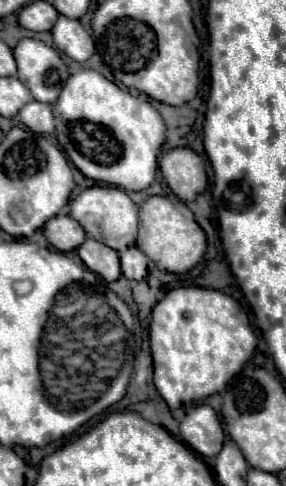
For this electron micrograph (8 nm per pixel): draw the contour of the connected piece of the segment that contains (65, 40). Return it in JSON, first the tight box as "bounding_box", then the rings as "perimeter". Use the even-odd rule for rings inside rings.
{"bounding_box":[51,16,95,62],"perimeter":[[[59,16],[57,24],[51,30],[55,46],[65,52],[69,58],[77,62],[85,62],[95,52],[95,44],[91,34],[81,26],[79,20],[71,20],[65,16]]]}

